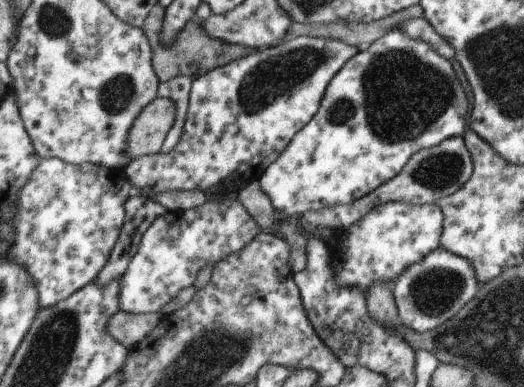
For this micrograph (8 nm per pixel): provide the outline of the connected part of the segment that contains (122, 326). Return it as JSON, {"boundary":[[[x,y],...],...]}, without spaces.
{"boundary":[[[119,311],[108,323],[108,332],[126,348],[136,346],[161,323],[159,312],[146,315],[130,315]]]}

